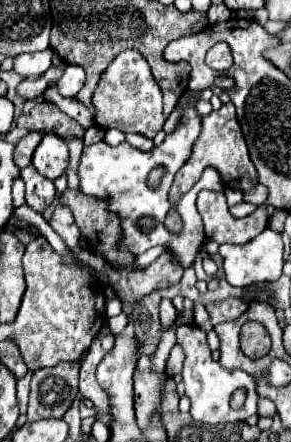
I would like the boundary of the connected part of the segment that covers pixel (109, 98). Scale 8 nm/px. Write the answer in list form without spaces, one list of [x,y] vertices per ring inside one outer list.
[[[126,49],[116,55],[116,59],[108,65],[106,73],[102,75],[102,81],[98,83],[92,103],[96,107],[96,123],[100,127],[116,127],[124,133],[142,133],[144,137],[154,137],[162,125],[162,93],[158,89],[158,83],[154,81],[150,67],[142,53],[134,49]]]

